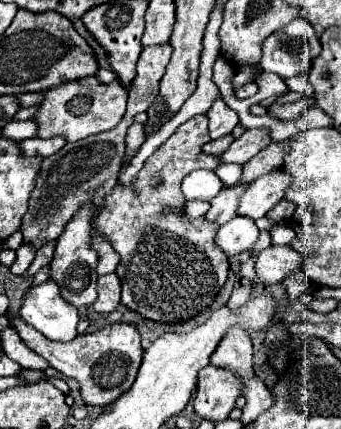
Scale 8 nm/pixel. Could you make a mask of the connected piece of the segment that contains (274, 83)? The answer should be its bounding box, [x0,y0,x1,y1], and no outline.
[251,73,287,105]

